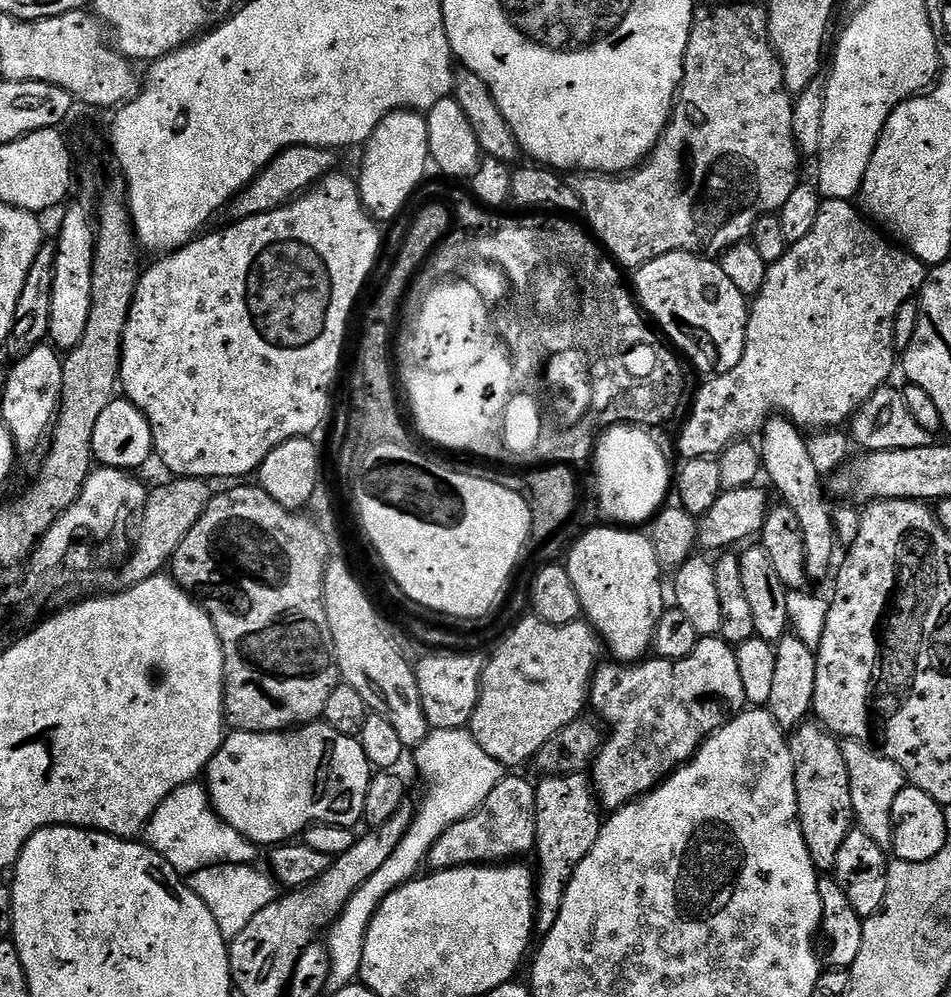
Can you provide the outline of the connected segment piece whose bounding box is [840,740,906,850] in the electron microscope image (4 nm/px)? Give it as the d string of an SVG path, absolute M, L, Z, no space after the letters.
M846 740L841 743L842 758L846 758L846 770L850 774L850 802L854 802L852 811L855 823L874 842L885 850L892 847L892 811L894 798L906 786L904 772L890 758L884 756L883 751L869 745L862 740Z

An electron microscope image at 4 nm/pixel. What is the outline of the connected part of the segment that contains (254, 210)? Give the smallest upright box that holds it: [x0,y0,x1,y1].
[229,147,339,219]

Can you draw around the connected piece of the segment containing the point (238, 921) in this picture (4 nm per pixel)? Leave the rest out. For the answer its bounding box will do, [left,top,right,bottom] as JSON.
[187,864,278,938]

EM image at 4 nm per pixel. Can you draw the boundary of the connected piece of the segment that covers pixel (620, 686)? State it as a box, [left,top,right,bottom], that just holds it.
[590,635,748,810]

